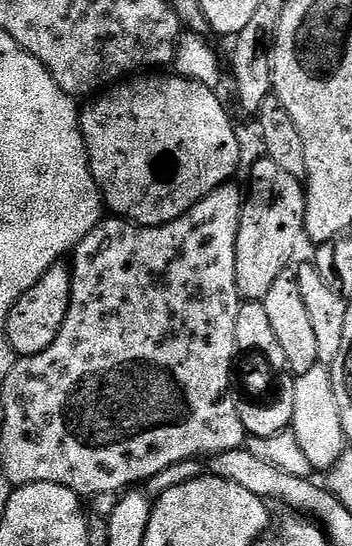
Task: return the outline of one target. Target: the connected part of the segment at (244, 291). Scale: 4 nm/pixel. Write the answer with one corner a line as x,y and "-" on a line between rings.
259,158
250,168
250,189
241,201
236,234
236,290
246,302
261,302
272,282
287,271
290,255
304,236
302,215
306,213
304,184
292,174
284,174
271,160

